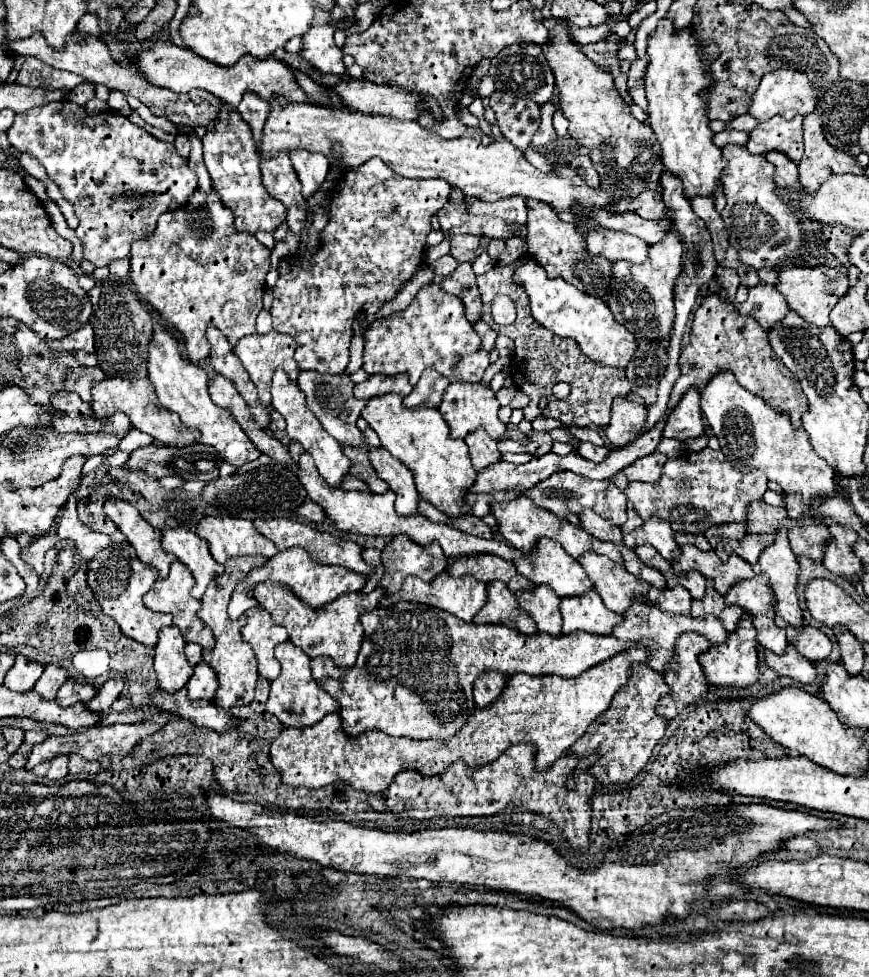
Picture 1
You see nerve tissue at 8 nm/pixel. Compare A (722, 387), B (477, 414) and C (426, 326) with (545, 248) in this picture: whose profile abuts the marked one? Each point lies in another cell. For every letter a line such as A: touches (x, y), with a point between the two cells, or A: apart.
A: apart
B: apart
C: apart

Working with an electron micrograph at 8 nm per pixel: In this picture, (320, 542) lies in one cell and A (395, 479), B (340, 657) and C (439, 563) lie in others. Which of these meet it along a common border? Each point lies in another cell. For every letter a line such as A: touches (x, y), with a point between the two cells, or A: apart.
A: apart
B: touches (370, 592)
C: touches (382, 575)

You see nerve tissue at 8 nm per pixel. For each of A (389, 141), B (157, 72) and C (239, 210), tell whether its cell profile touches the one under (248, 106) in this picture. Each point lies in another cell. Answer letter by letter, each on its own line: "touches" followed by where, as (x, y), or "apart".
A: touches (264, 126)
B: touches (255, 96)
C: touches (249, 128)

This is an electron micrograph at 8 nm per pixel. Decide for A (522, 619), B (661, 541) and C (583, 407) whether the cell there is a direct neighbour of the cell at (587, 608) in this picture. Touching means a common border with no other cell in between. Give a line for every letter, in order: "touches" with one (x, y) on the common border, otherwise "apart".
A: apart
B: apart
C: apart

